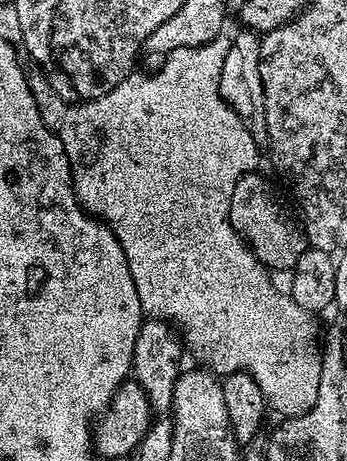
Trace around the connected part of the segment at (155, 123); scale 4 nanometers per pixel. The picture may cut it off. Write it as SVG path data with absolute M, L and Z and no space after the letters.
M222 36L215 38L201 46L175 48L166 54L161 66L154 74L139 74L133 72L123 79L117 86L98 98L67 103L57 95L55 88L51 88L49 75L37 74L33 78L31 92L35 96L35 104L43 116L43 120L59 136L63 148L69 157L69 167L73 173L73 186L82 206L95 218L100 218L105 225L113 230L119 240L123 252L127 256L127 264L131 268L131 280L135 280L135 292L139 292L139 304L142 315L149 318L159 318L179 328L180 337L186 351L198 363L204 364L214 375L224 376L241 370L250 374L259 384L259 392L263 392L266 407L270 411L278 410L285 418L303 416L319 400L321 391L321 358L319 357L319 342L313 339L313 322L310 311L301 309L288 293L277 294L277 286L269 279L270 271L266 269L257 255L247 245L229 221L229 202L233 200L233 193L241 177L250 173L257 162L258 139L247 125L246 119L235 112L226 111L217 100L217 70L221 70L221 58L229 51L230 39Z

